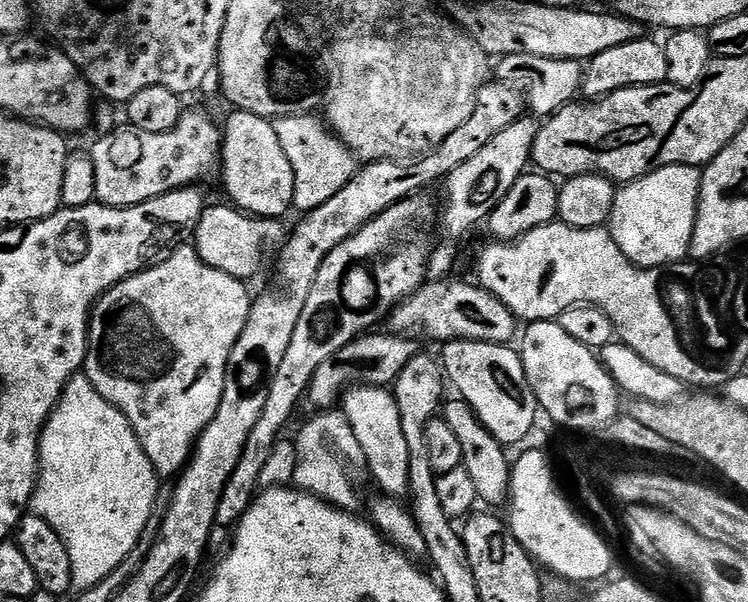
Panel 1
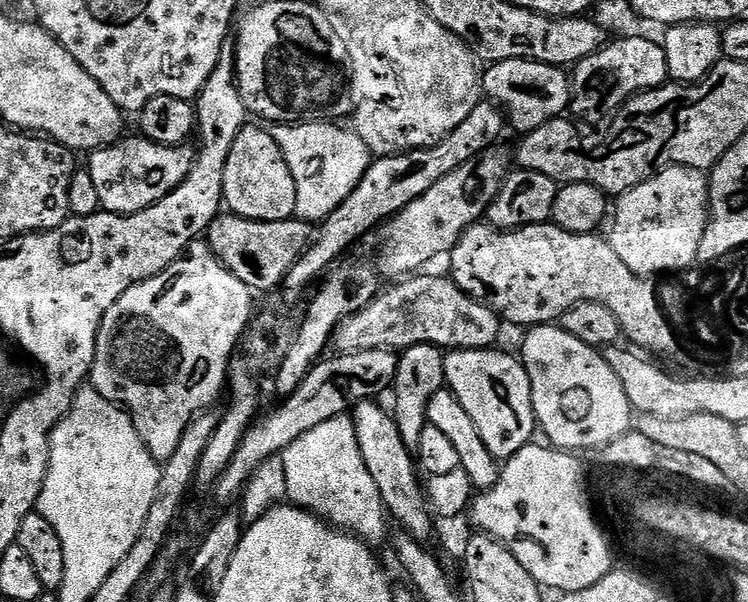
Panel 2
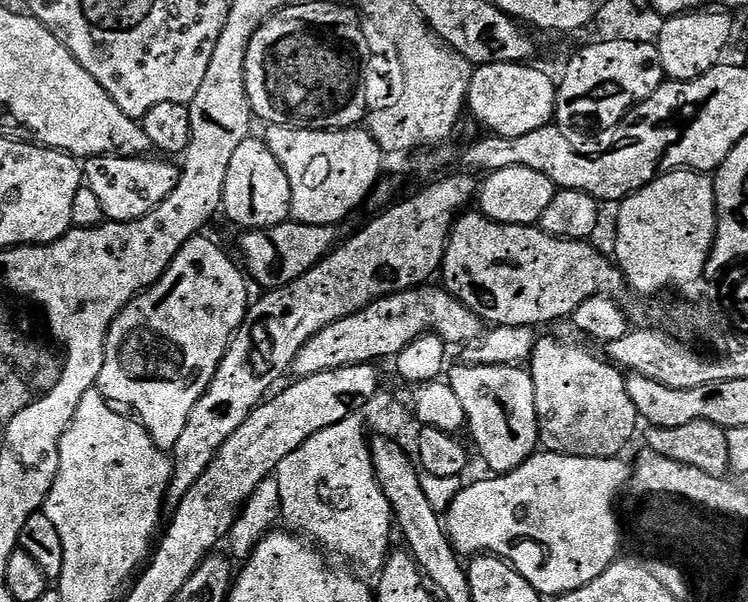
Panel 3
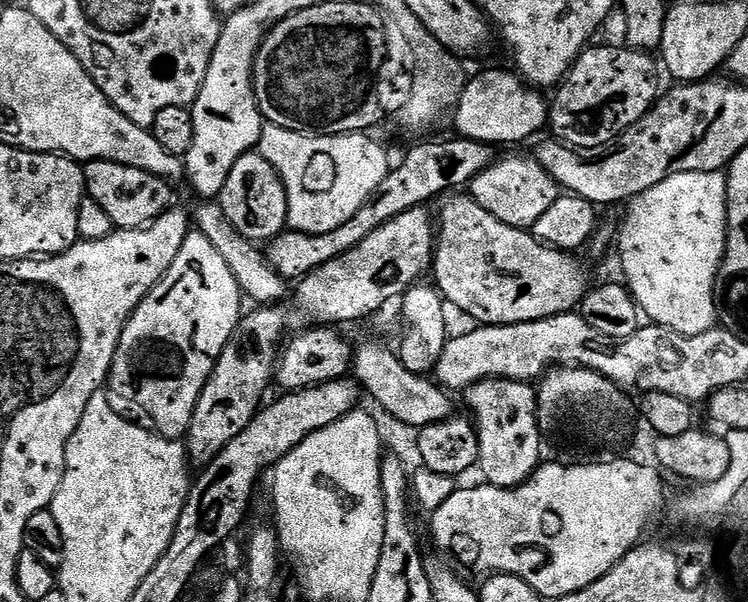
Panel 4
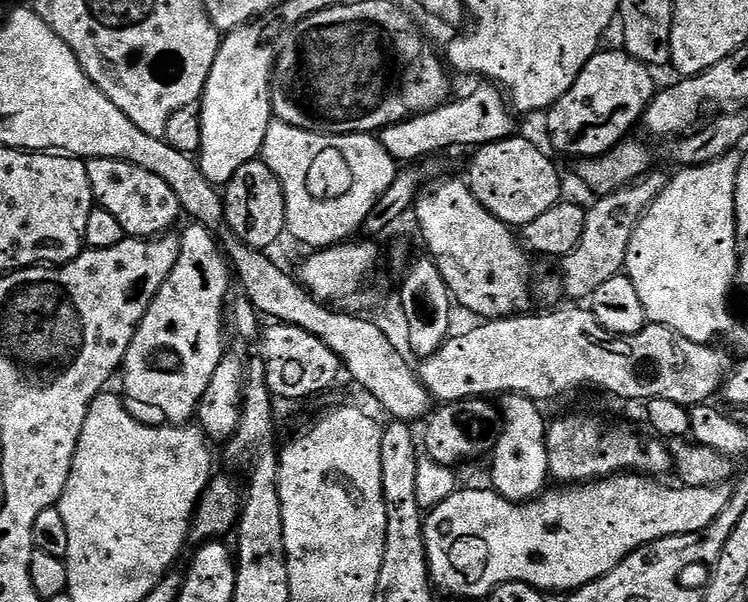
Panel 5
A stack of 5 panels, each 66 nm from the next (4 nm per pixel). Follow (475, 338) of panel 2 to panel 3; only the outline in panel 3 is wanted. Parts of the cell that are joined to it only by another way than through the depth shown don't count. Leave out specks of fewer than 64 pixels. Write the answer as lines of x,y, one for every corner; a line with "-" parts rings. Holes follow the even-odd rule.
434,284
411,288
405,292
396,292
393,296
383,296
366,306
361,312
350,314
338,322
330,322
314,338
298,350
298,358
294,358
291,375
313,376
322,374
326,370
338,370
342,366
355,364
370,364
380,362
383,356
394,358
410,342
419,336
435,334
442,338
449,346
467,346
479,340
484,332
484,323
465,304
458,302
447,289

